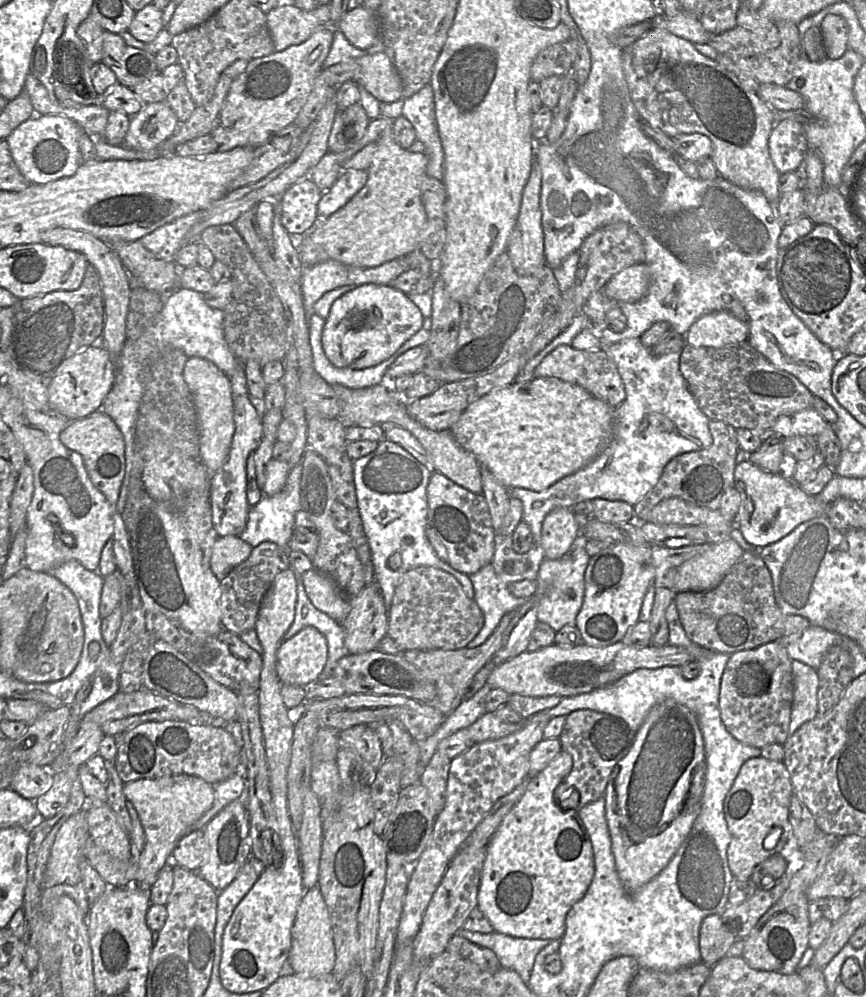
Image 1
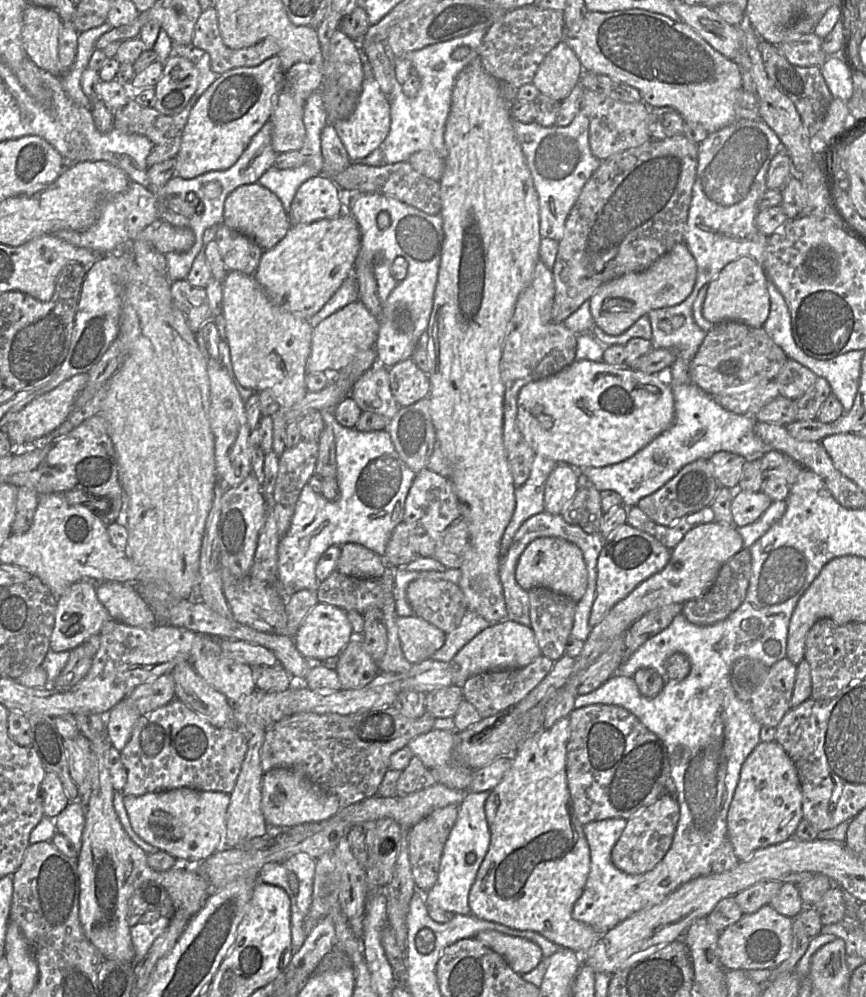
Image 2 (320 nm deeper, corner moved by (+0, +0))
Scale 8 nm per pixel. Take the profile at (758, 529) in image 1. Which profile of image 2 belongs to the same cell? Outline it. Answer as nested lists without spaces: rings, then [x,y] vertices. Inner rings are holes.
[[[736,489],[731,501],[732,524],[742,527],[755,522],[772,504],[763,492],[748,492]]]

